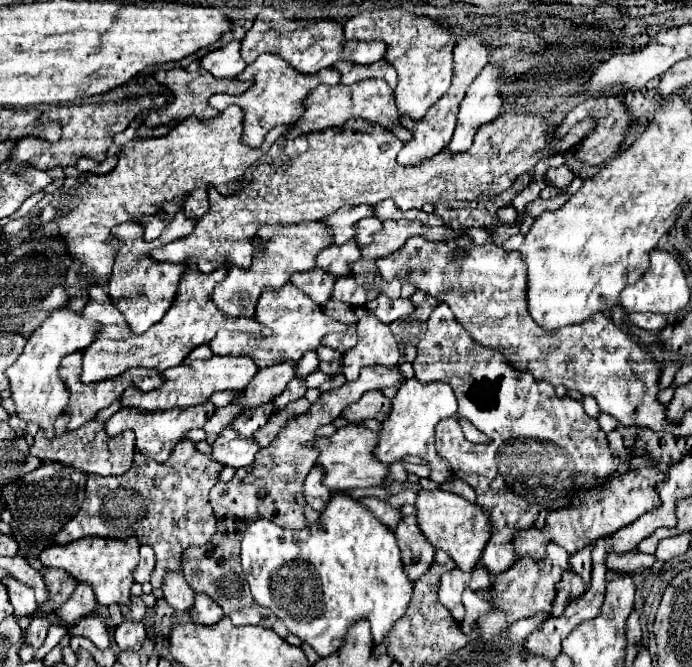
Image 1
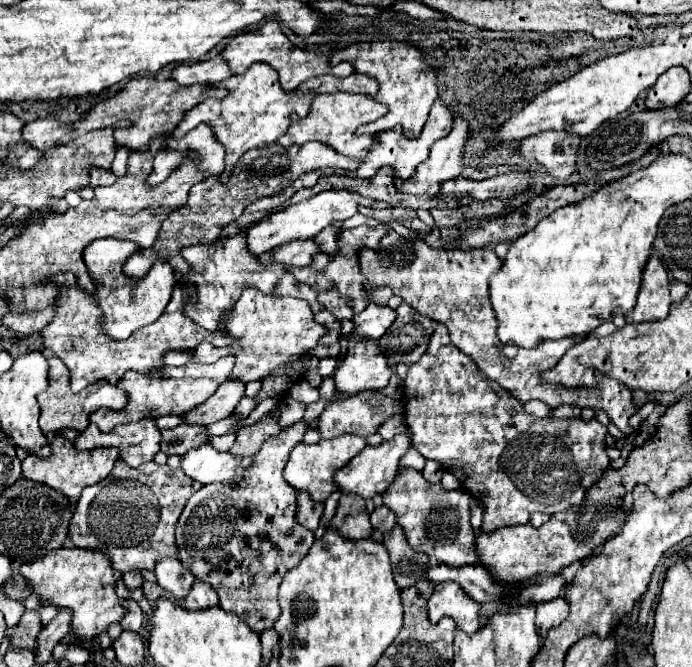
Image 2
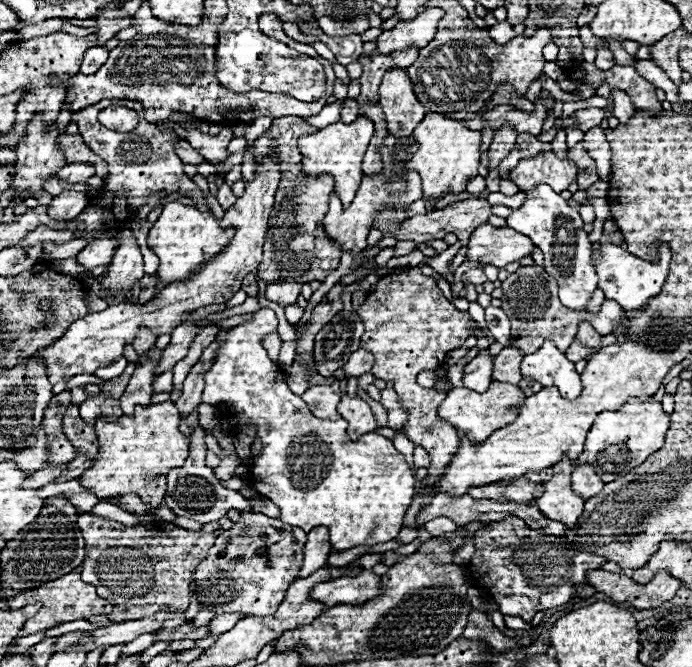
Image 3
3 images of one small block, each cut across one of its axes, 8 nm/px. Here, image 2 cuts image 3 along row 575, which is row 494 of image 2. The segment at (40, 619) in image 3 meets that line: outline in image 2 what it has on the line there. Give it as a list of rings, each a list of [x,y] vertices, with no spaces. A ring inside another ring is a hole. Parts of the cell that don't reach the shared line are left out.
[[[54,436],[52,438],[52,456],[42,458],[36,454],[30,454],[24,462],[22,462],[22,476],[24,478],[32,478],[36,482],[44,482],[60,492],[64,492],[72,504],[78,500],[80,492],[86,486],[92,486],[96,482],[100,482],[104,476],[108,476],[114,468],[114,464],[120,460],[120,452],[116,448],[94,448],[88,452],[80,452],[72,440],[64,438],[64,436]]]

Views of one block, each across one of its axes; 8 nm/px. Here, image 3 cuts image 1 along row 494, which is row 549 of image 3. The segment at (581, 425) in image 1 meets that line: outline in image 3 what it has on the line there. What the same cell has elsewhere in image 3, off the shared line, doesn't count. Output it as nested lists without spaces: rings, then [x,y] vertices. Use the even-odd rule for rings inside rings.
[[[508,516],[500,522],[490,522],[486,528],[474,532],[474,544],[476,544],[476,554],[470,560],[472,562],[472,578],[476,584],[484,586],[496,604],[500,606],[500,612],[504,616],[518,616],[524,622],[530,622],[534,618],[534,612],[542,612],[560,604],[566,604],[574,596],[574,586],[576,584],[586,584],[586,572],[592,568],[600,568],[606,560],[588,554],[588,552],[578,552],[570,548],[562,536],[546,536],[538,534],[536,530],[528,528],[520,518]]]

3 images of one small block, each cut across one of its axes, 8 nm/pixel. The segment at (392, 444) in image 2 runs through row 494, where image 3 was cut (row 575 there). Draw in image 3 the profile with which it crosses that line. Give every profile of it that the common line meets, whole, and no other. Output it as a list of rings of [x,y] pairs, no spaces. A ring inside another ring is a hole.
[[[362,570],[362,574],[356,578],[344,576],[312,588],[312,600],[320,600],[326,604],[326,608],[338,604],[364,604],[376,594],[380,594],[380,578],[368,570]]]

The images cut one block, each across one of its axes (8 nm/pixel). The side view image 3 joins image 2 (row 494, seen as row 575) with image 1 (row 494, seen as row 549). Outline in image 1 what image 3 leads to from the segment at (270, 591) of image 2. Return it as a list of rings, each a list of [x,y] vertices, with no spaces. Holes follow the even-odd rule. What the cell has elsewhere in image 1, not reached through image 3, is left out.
[[[380,366],[362,368],[358,380],[346,382],[344,386],[332,392],[324,392],[318,398],[318,402],[310,406],[306,414],[290,420],[270,446],[258,450],[254,464],[236,470],[230,482],[226,484],[218,482],[212,488],[210,504],[214,508],[214,514],[218,516],[218,530],[208,544],[184,550],[182,572],[190,588],[194,592],[208,594],[224,610],[224,614],[232,620],[234,626],[262,624],[270,628],[276,620],[276,616],[268,608],[256,604],[256,600],[250,594],[248,584],[244,584],[238,552],[240,552],[240,540],[242,540],[242,534],[246,532],[246,526],[250,526],[258,518],[268,518],[268,520],[276,520],[276,524],[282,528],[306,528],[308,526],[304,518],[306,500],[302,494],[302,486],[304,486],[306,474],[316,464],[316,456],[320,456],[320,452],[316,452],[314,446],[308,446],[308,442],[316,438],[316,430],[320,426],[334,422],[342,414],[342,410],[350,406],[352,402],[360,400],[364,392],[380,390],[386,386],[398,388],[400,384],[404,384],[404,380],[406,378],[402,376],[398,366],[396,368],[380,368]]]

